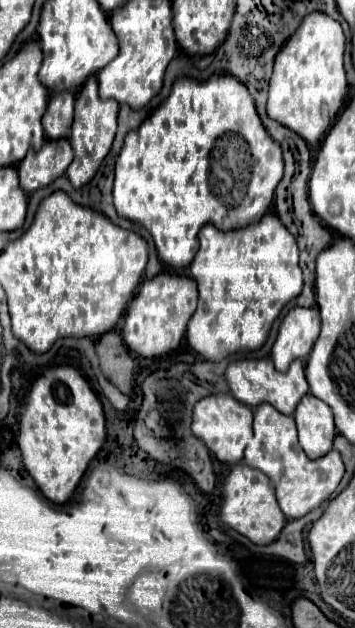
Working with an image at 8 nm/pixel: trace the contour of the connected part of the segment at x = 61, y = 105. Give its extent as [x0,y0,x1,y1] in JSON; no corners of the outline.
[42,91,76,141]

